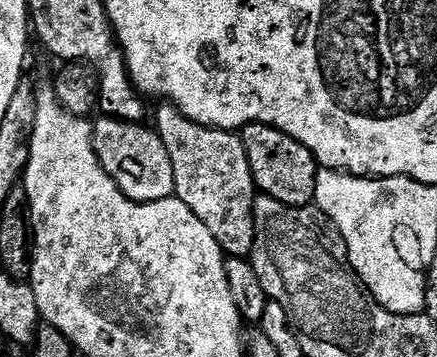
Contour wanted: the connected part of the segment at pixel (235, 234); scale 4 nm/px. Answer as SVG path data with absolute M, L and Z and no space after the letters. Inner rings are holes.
M193 124L183 127L182 134L162 134L164 148L168 148L168 156L172 156L175 195L200 216L204 228L216 236L216 244L220 244L223 254L231 259L249 259L254 252L256 187L248 164L246 142L228 130Z

